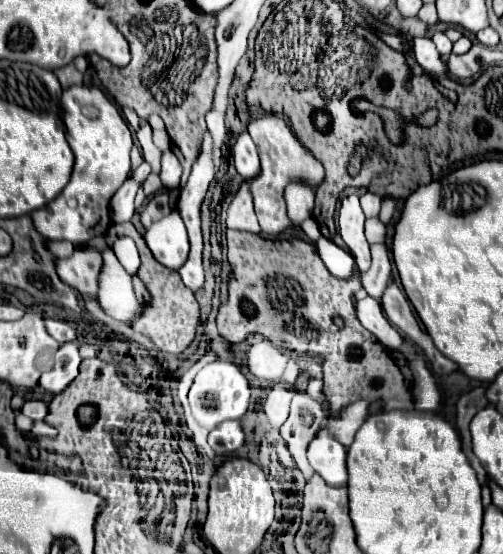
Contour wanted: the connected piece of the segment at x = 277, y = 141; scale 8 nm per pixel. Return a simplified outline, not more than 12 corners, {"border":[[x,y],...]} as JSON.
{"border":[[276,115],[248,125],[262,169],[248,179],[262,233],[292,225],[288,183],[318,187],[324,165]]}

